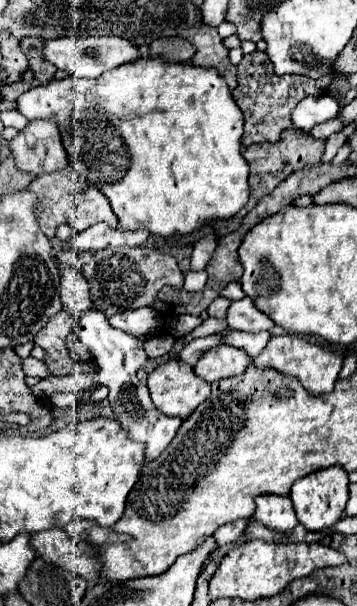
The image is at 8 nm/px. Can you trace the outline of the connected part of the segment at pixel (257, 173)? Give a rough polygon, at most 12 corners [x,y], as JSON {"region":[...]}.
{"region":[[296,130],[276,144],[244,150],[250,200],[230,220],[214,222],[224,236],[292,172],[318,164],[324,140]]}

